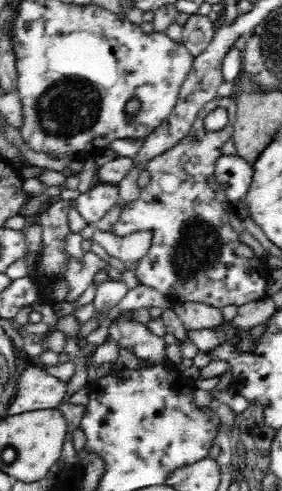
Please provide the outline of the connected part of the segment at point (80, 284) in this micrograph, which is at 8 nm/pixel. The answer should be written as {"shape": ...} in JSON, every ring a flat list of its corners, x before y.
{"shape":[[86,252,81,260,69,256,67,270,63,274,69,286,65,300,74,301,77,299,93,283,94,276,107,271,109,266,109,264,92,252]]}

